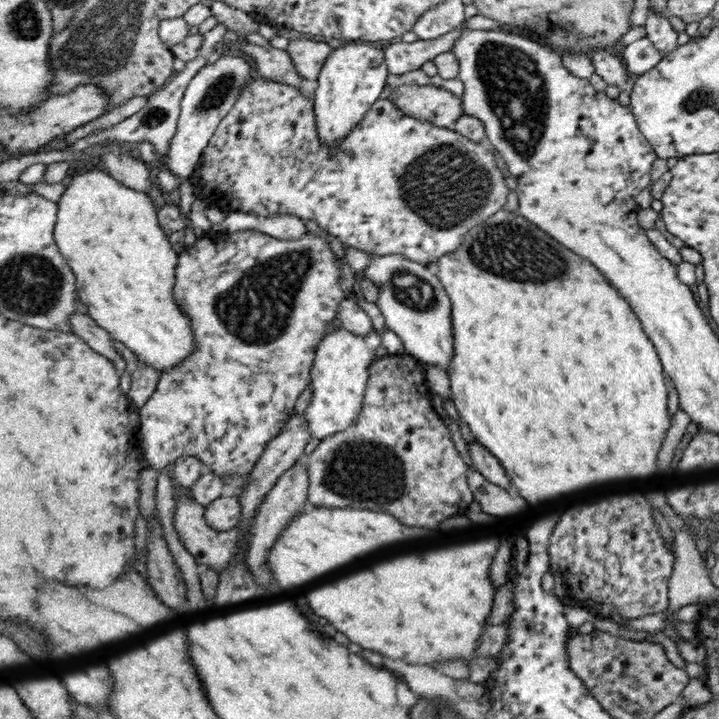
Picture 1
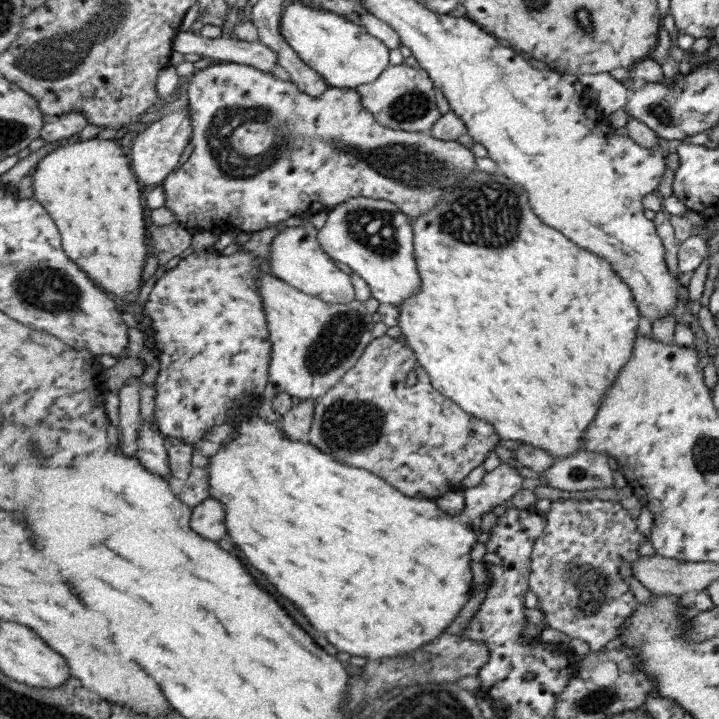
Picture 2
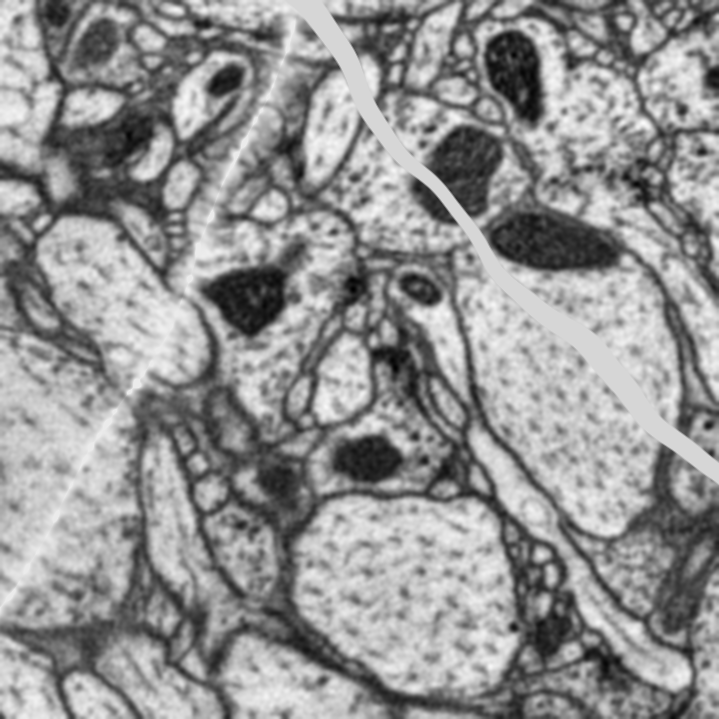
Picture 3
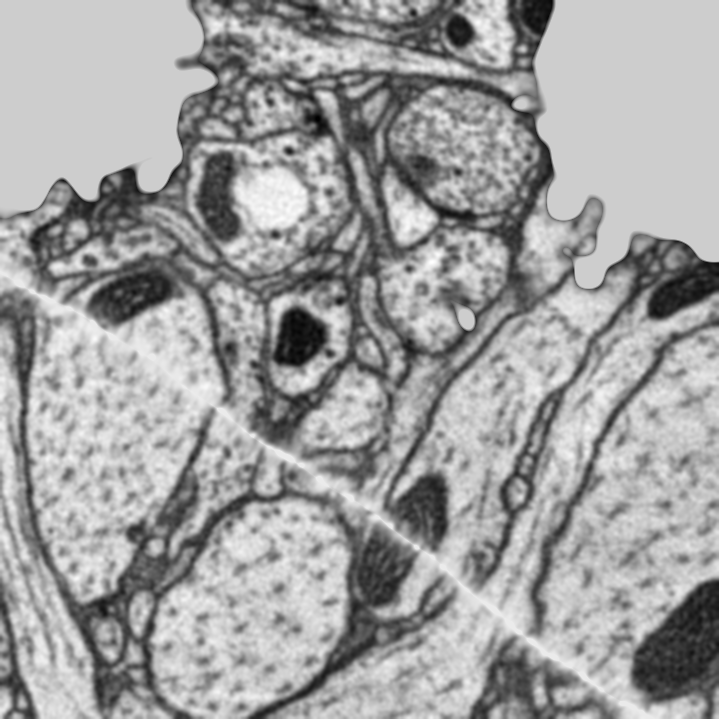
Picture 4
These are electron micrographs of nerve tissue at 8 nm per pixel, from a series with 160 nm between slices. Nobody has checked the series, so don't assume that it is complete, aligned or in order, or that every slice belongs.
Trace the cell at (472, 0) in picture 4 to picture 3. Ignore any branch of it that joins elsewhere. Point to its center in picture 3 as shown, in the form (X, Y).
(202, 96)

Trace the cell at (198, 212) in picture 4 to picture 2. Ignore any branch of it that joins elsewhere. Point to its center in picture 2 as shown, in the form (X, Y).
(264, 151)

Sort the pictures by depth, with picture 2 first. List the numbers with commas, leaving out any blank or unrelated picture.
2, 1, 3, 4

